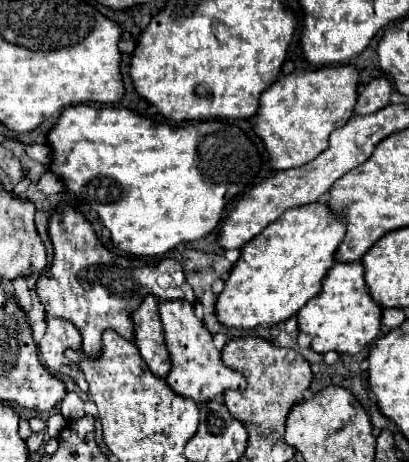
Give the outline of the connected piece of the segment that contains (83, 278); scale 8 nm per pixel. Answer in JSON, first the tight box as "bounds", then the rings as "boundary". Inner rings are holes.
{"bounds":[36,206,184,358],"boundary":[[[72,206],[64,208],[62,222],[52,222],[48,228],[54,244],[54,262],[40,276],[36,292],[46,312],[52,316],[66,318],[76,324],[82,334],[82,350],[96,358],[102,350],[102,332],[112,328],[120,336],[132,340],[134,326],[130,312],[142,304],[142,298],[152,294],[160,300],[184,298],[182,284],[184,272],[176,260],[160,260],[156,264],[142,264],[122,258],[110,252],[96,236],[92,224],[76,212]]]}

